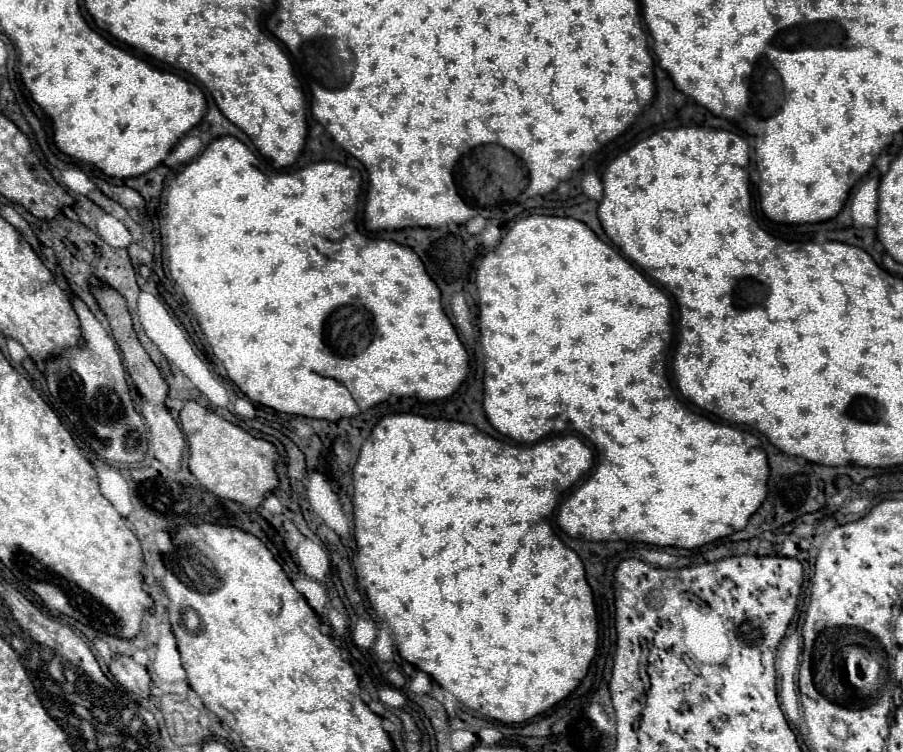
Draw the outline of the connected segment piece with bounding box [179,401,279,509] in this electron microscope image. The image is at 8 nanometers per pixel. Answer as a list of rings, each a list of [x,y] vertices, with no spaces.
[[[185,401],[183,409],[179,411],[179,423],[183,429],[183,435],[187,439],[189,445],[189,459],[187,459],[187,467],[189,471],[195,475],[195,479],[207,487],[211,493],[219,495],[219,497],[227,497],[231,501],[237,501],[245,507],[259,507],[261,499],[267,491],[271,491],[273,487],[277,487],[277,475],[275,475],[275,447],[263,439],[255,439],[253,435],[245,433],[241,427],[217,417],[215,413],[211,413],[209,409],[197,405],[195,401]]]

